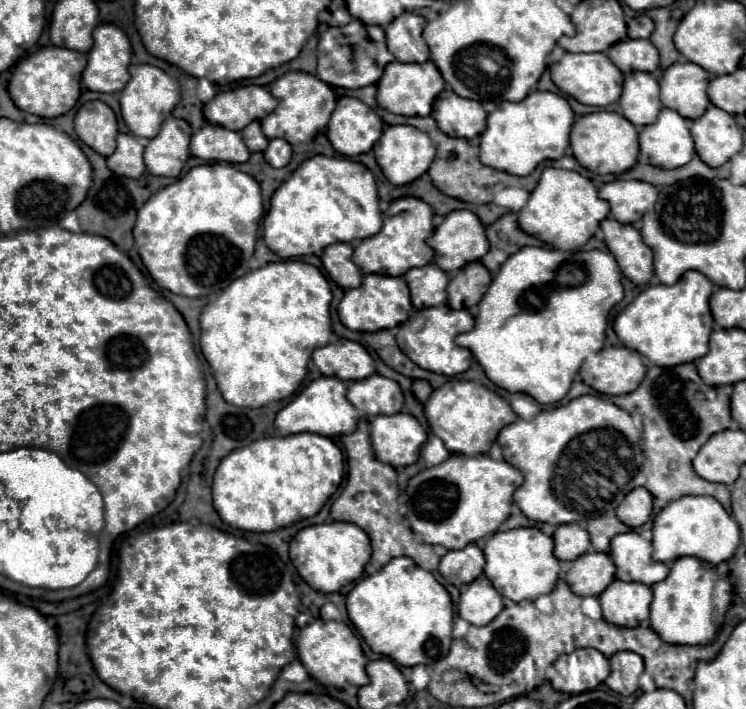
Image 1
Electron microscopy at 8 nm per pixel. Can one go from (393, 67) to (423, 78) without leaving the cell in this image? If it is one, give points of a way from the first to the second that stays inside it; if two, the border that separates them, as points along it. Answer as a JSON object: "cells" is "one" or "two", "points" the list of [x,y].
{"cells":"one","points":[[408,72]]}

